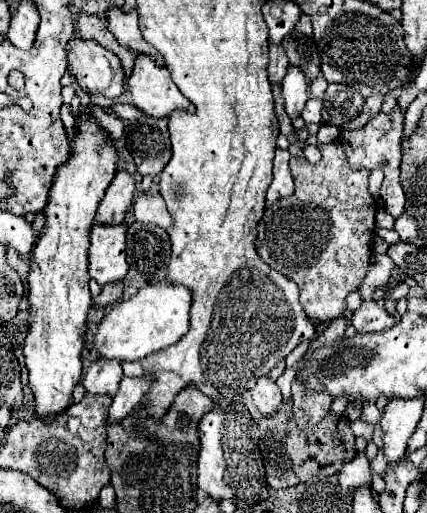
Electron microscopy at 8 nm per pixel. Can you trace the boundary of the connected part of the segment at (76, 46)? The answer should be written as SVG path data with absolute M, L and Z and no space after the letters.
M72 38L66 48L68 72L88 94L120 98L124 92L124 72L120 60L94 40Z

